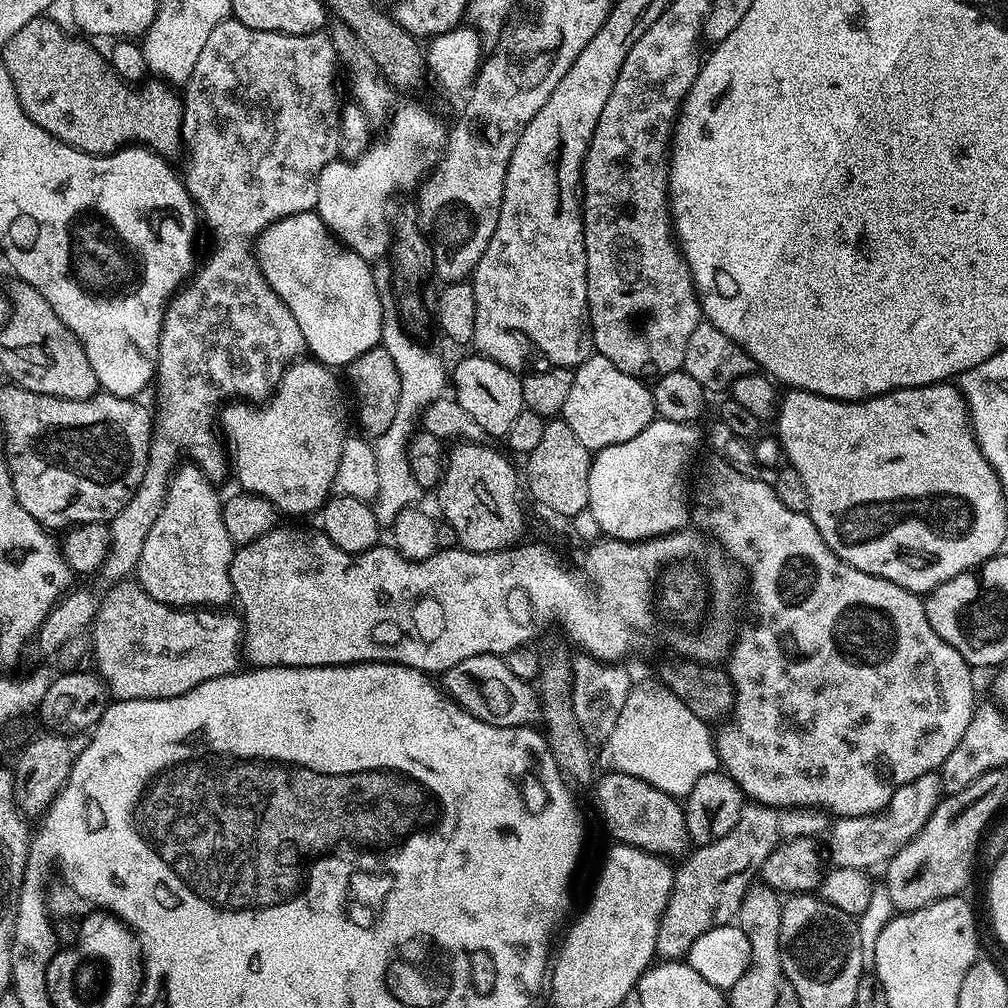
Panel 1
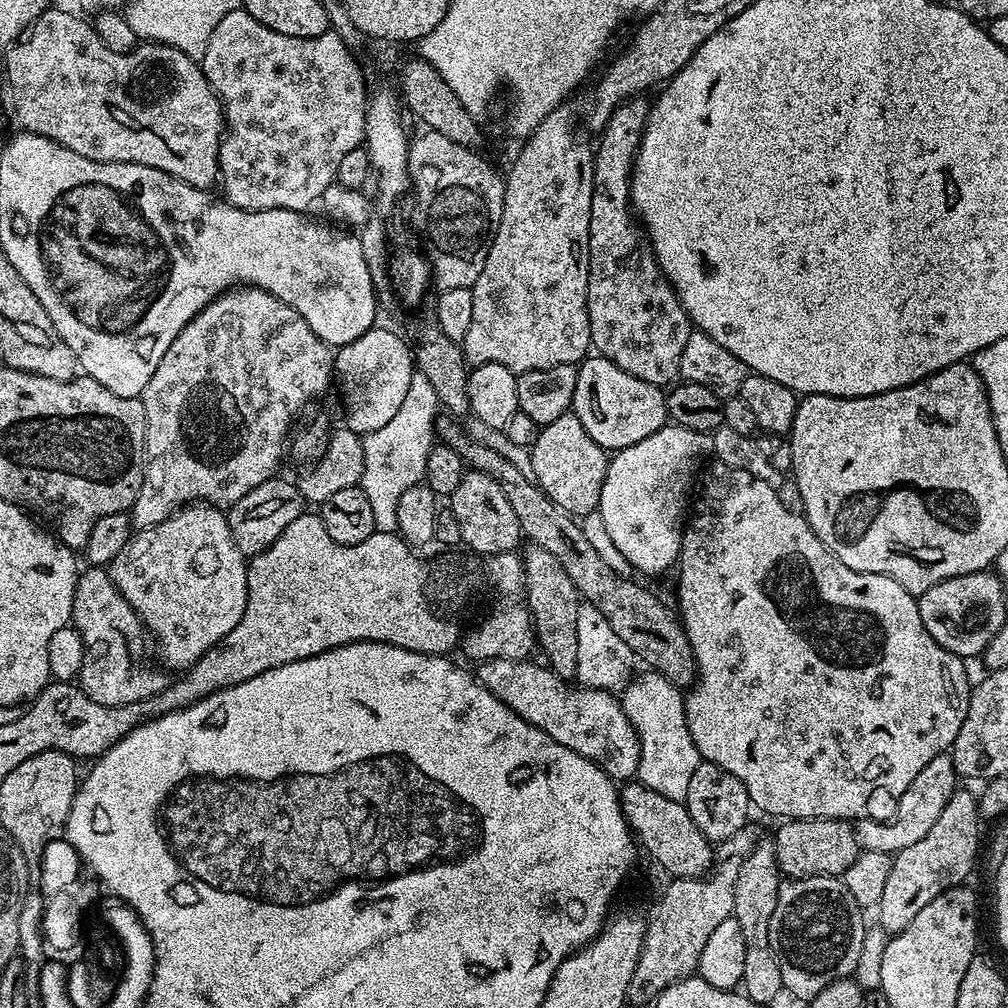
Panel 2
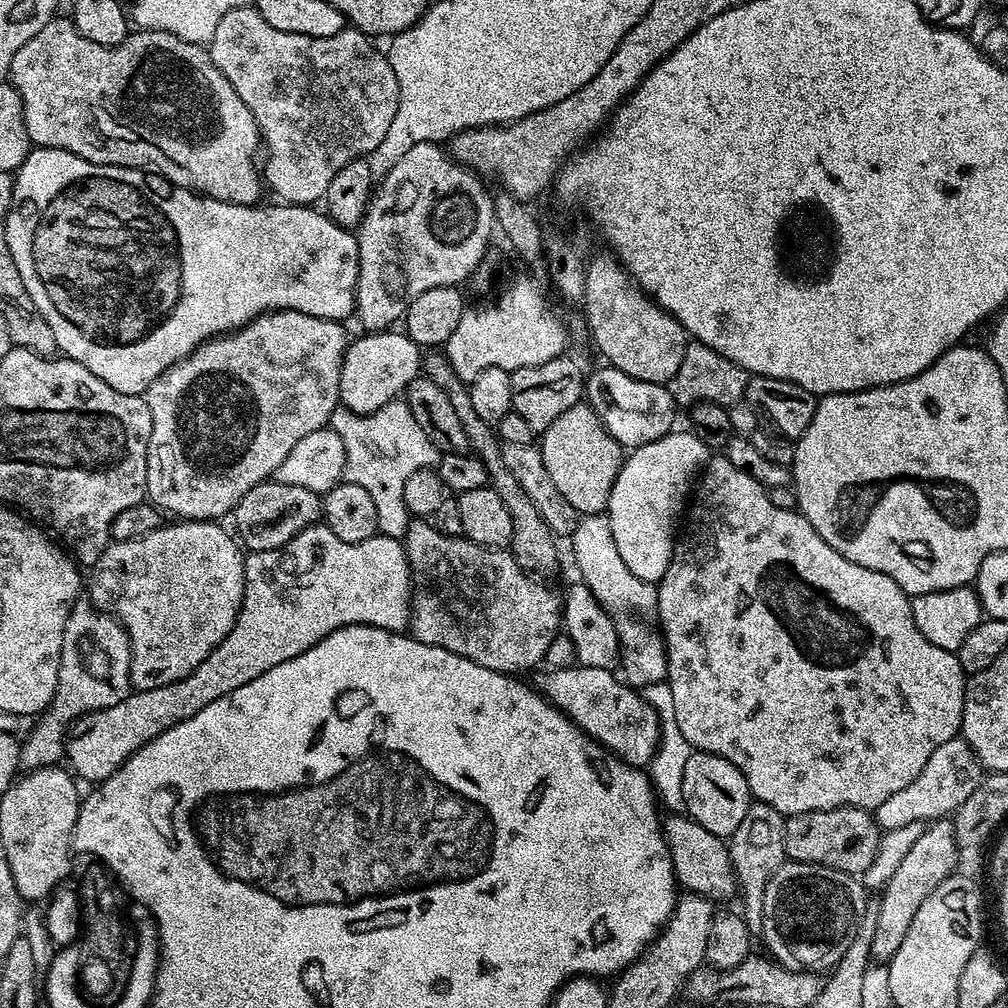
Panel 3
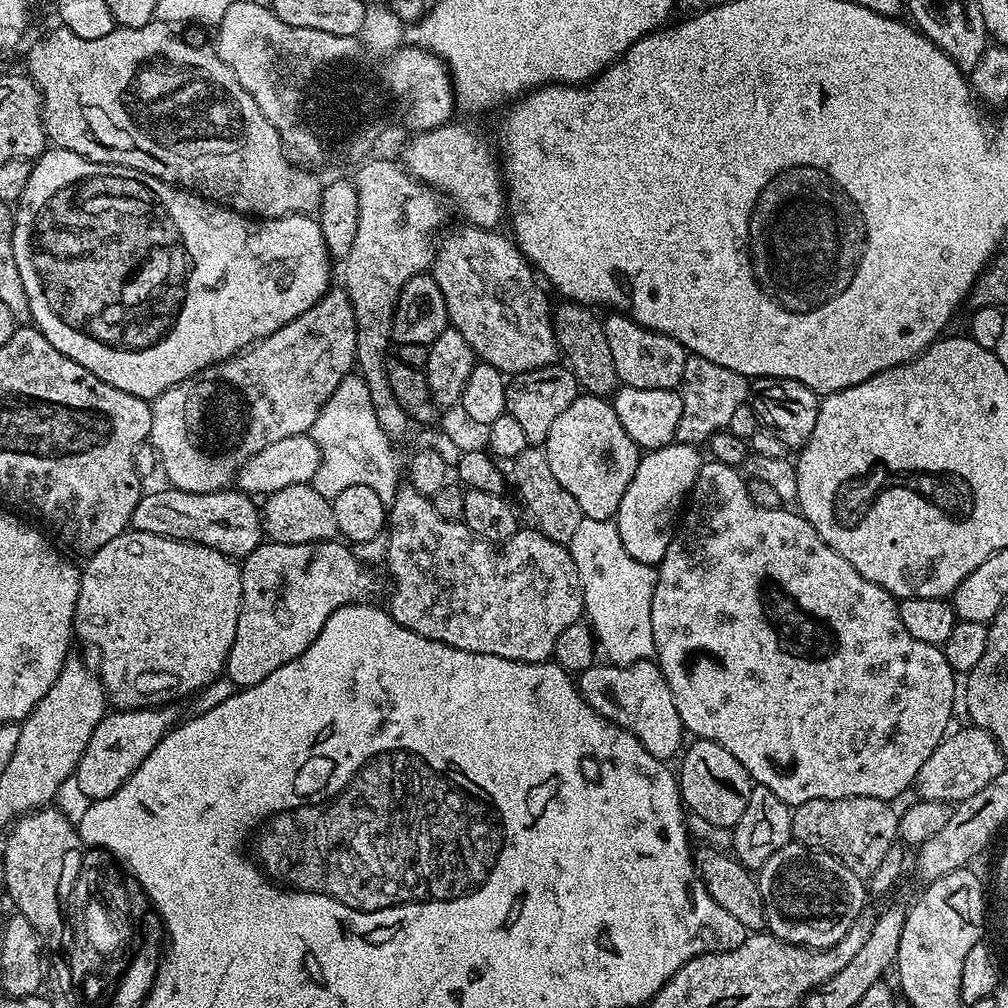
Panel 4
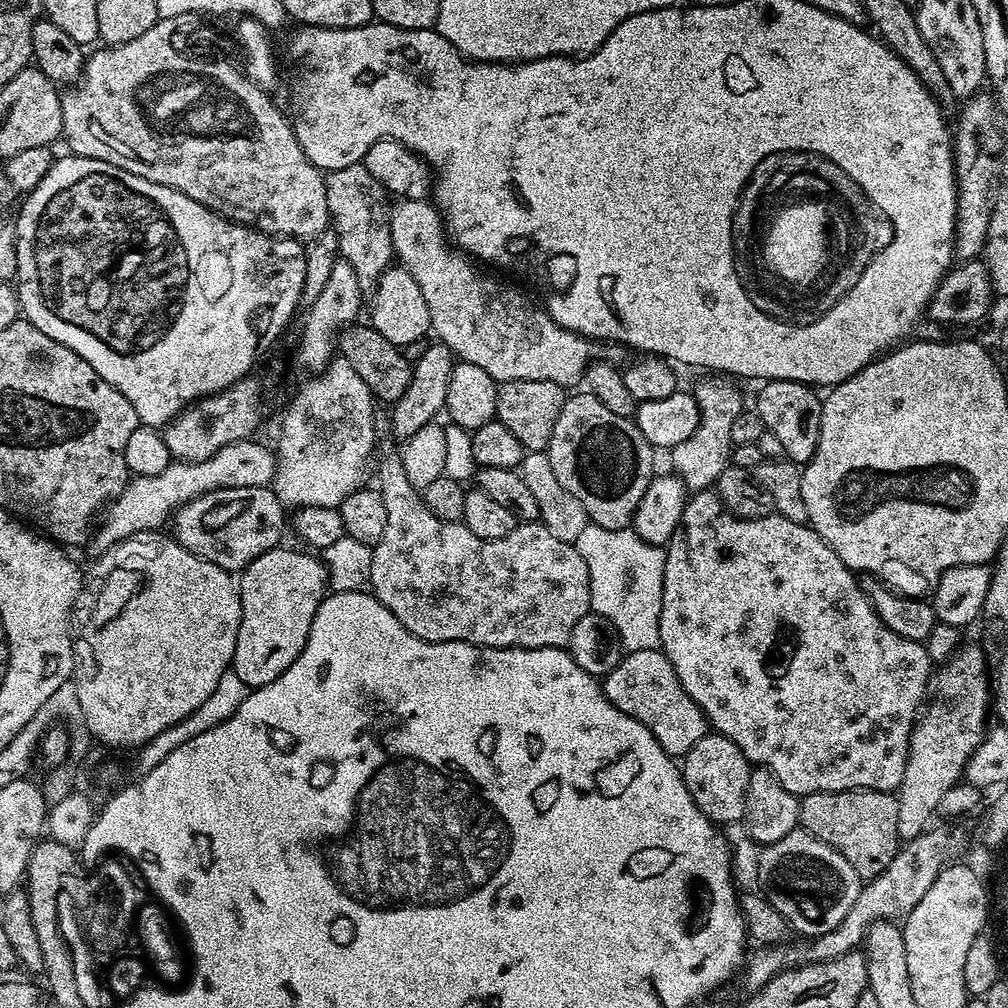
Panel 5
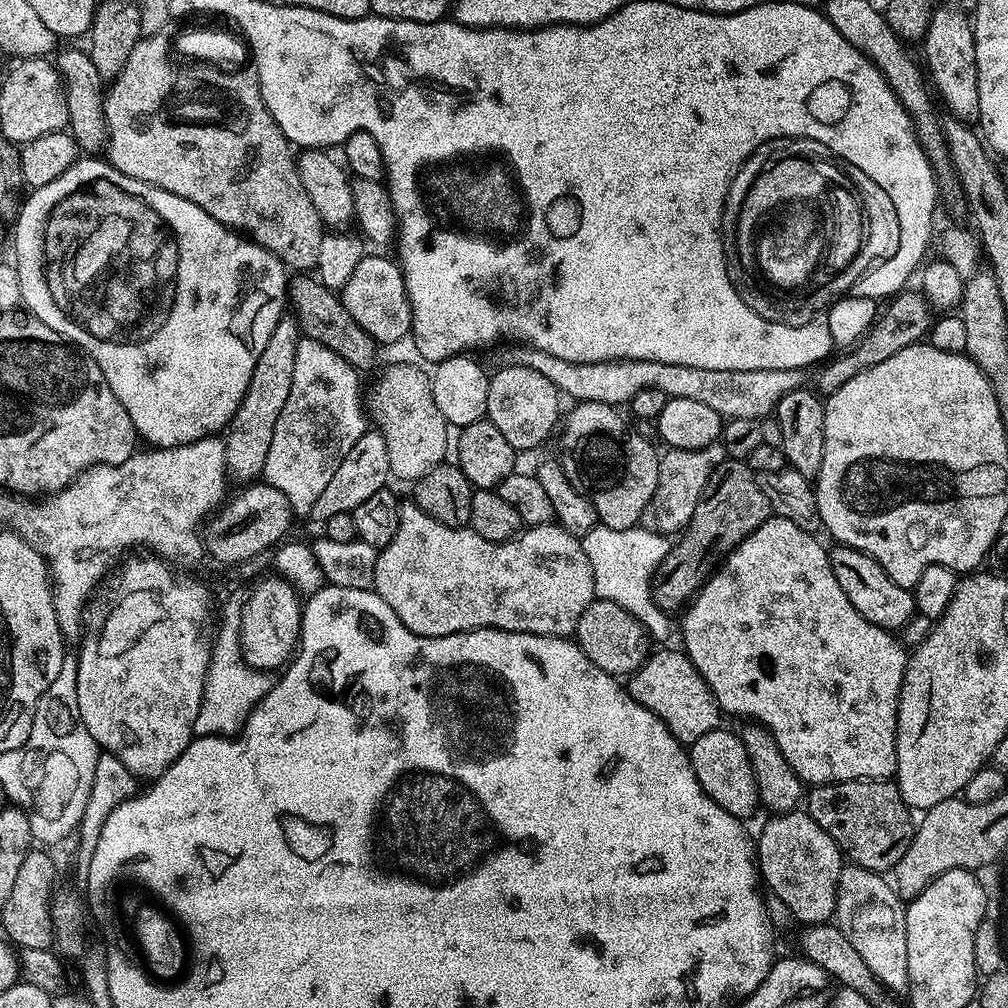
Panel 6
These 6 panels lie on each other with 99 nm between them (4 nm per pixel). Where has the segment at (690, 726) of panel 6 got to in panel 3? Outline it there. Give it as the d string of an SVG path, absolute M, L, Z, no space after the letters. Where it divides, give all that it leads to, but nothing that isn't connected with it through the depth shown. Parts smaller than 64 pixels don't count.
M577 663L570 668L544 670L544 673L534 680L534 687L537 692L541 692L546 699L550 700L555 708L565 712L591 740L595 740L626 763L633 764L635 768L644 770L649 767L659 748L659 716L644 700L643 695L636 688L625 683L612 668L598 669Z

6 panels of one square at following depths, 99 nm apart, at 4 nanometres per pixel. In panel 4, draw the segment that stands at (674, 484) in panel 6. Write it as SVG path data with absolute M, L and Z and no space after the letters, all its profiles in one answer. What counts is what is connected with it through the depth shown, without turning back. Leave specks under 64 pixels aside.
M691 354L686 358L682 374L684 377L678 389L682 398L682 418L678 418L676 440L682 444L704 446L714 433L727 429L734 410L745 404L750 380L726 366L718 366L718 362L710 362L710 358Z

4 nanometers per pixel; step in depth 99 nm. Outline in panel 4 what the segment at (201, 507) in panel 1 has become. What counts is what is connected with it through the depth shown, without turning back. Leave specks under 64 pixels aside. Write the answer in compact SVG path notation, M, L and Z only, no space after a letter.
M126 530L118 538L106 542L98 551L87 557L88 565L83 565L80 574L80 589L78 602L72 619L72 631L77 641L88 647L88 652L96 656L95 671L104 686L105 697L112 700L117 709L125 708L159 708L161 704L180 702L180 699L191 697L193 694L212 683L225 671L230 654L230 646L234 646L234 630L238 630L238 614L242 598L241 565L231 556L224 556L218 550L201 544L191 544L185 540L162 538L158 534L142 534Z

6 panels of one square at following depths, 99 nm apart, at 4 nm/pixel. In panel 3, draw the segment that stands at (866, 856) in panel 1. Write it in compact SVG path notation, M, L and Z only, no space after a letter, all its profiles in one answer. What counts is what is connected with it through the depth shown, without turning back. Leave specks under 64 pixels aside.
M962 738L942 742L934 754L930 754L930 759L926 766L922 766L922 774L910 782L910 786L905 786L898 790L898 794L893 794L882 802L882 806L874 809L877 824L881 829L889 830L898 826L906 826L910 822L931 822L951 817L956 809L974 794L974 790L980 785L982 779L982 769L974 750Z

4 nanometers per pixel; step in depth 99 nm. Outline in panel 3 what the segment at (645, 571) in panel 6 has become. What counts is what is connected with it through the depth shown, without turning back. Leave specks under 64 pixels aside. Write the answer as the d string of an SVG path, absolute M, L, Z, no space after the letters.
M596 513L583 517L579 526L577 526L572 533L570 543L572 543L574 558L580 570L580 574L583 580L586 581L591 594L599 603L597 605L603 611L610 614L616 625L619 647L618 666L625 683L638 690L643 690L648 685L665 681L668 675L668 658L663 641L654 630L653 633L640 619L632 615L636 610L655 611L657 587L635 577L634 574L631 574L630 570L627 569L625 562L622 560L622 556L618 554L618 548L614 543L613 531L610 530L607 515Z

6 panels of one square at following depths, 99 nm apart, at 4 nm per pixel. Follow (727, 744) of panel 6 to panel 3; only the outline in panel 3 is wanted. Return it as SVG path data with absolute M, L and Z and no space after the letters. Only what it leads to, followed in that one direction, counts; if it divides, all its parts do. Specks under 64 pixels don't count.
M692 750L686 761L686 768L682 777L682 798L685 799L685 813L698 825L704 826L706 830L710 830L711 834L718 835L723 838L729 838L741 825L746 812L750 810L754 803L754 797L750 786L746 782L746 778L742 774L742 770L738 770L738 766L734 766L734 762L726 762L726 758L722 758L718 754L710 754L709 752L697 752Z

